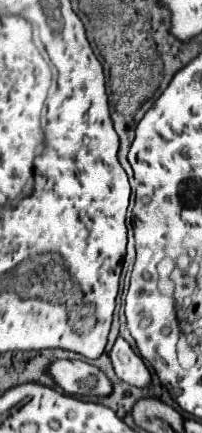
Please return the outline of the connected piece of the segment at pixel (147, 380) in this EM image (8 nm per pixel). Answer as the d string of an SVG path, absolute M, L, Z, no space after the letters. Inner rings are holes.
M119 336L113 350L109 352L115 374L137 388L149 388L151 386L151 372L143 364L143 360L133 352L133 348Z

